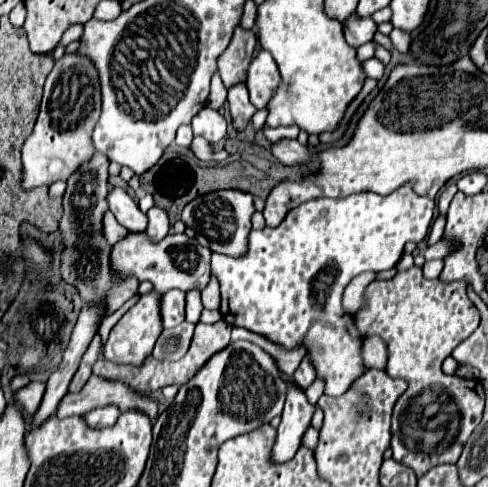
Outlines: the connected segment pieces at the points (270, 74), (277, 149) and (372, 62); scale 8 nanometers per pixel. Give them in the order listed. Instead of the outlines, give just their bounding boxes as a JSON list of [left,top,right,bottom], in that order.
[[247,51,279,109],[271,141,311,165],[363,57,385,81]]

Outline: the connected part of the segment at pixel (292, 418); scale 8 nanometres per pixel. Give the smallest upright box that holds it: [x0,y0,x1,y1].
[269,377,315,463]

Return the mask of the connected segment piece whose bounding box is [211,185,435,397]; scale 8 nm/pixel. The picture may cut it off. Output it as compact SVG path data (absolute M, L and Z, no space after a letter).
M405 185L405 189L399 189L389 197L357 193L345 199L313 199L289 211L277 229L265 227L263 231L251 231L245 257L231 259L213 253L211 259L211 273L221 287L221 315L225 323L259 333L285 349L303 345L313 361L311 365L317 369L317 377L325 381L325 395L343 395L367 371L361 359L363 337L359 337L353 317L341 305L343 289L363 271L379 273L395 267L409 239L419 243L427 237L433 209L433 199L413 197L413 189Z

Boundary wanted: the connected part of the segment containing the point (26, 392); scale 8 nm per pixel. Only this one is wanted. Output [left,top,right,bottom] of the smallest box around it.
[15,381,45,417]

